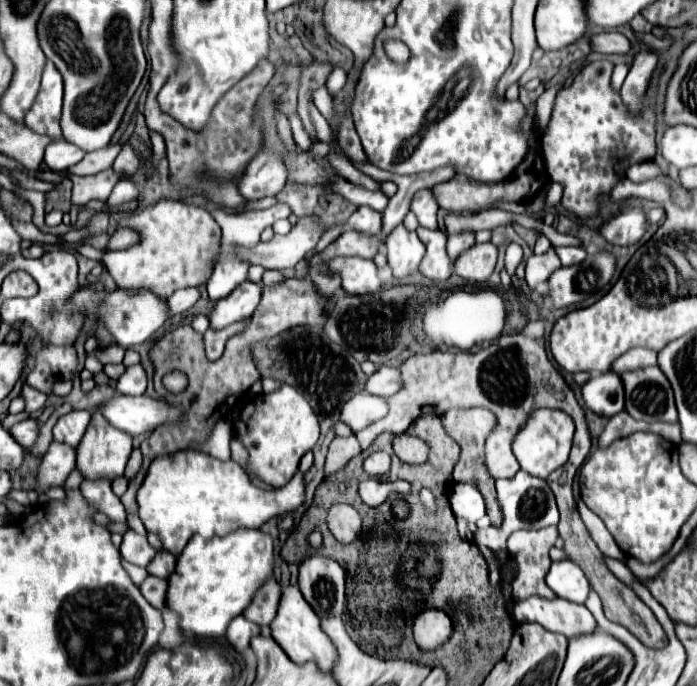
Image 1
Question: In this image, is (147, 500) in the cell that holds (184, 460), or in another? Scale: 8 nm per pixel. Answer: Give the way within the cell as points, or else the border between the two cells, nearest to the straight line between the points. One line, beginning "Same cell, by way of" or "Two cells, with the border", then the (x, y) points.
Same cell, by way of (167, 480)

